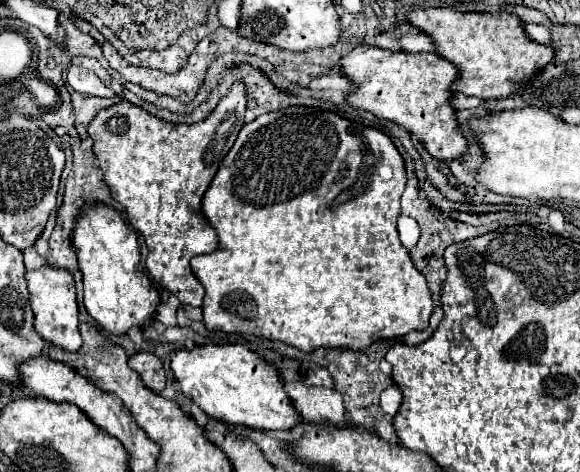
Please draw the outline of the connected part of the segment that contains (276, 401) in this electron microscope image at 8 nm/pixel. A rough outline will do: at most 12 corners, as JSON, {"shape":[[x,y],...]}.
{"shape":[[246,345],[176,351],[186,397],[230,425],[302,421],[278,369]]}

